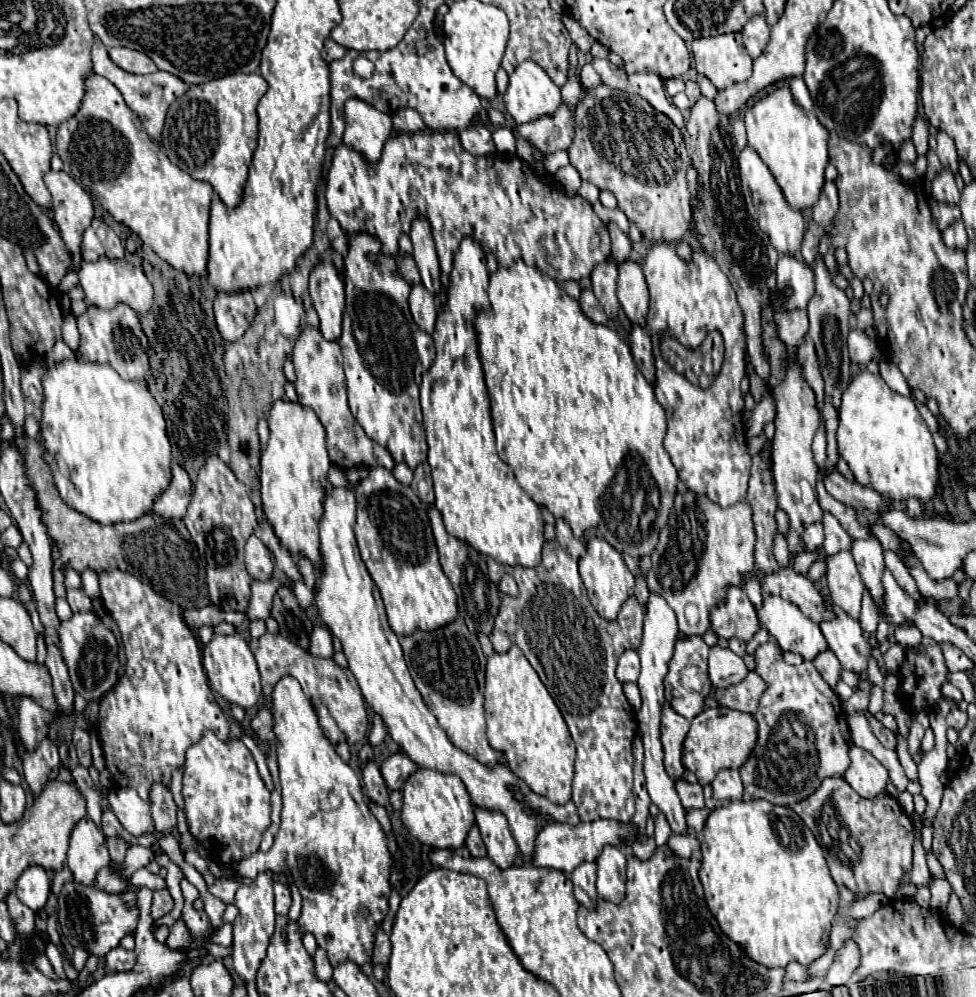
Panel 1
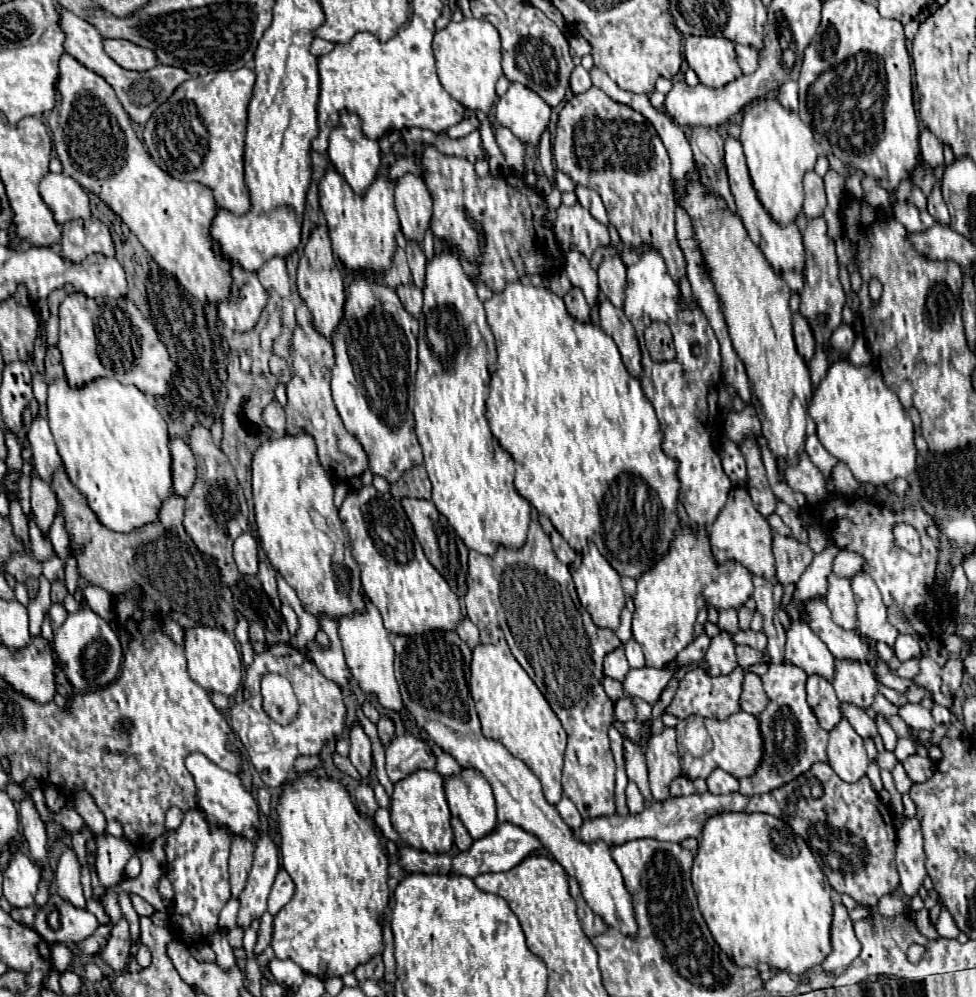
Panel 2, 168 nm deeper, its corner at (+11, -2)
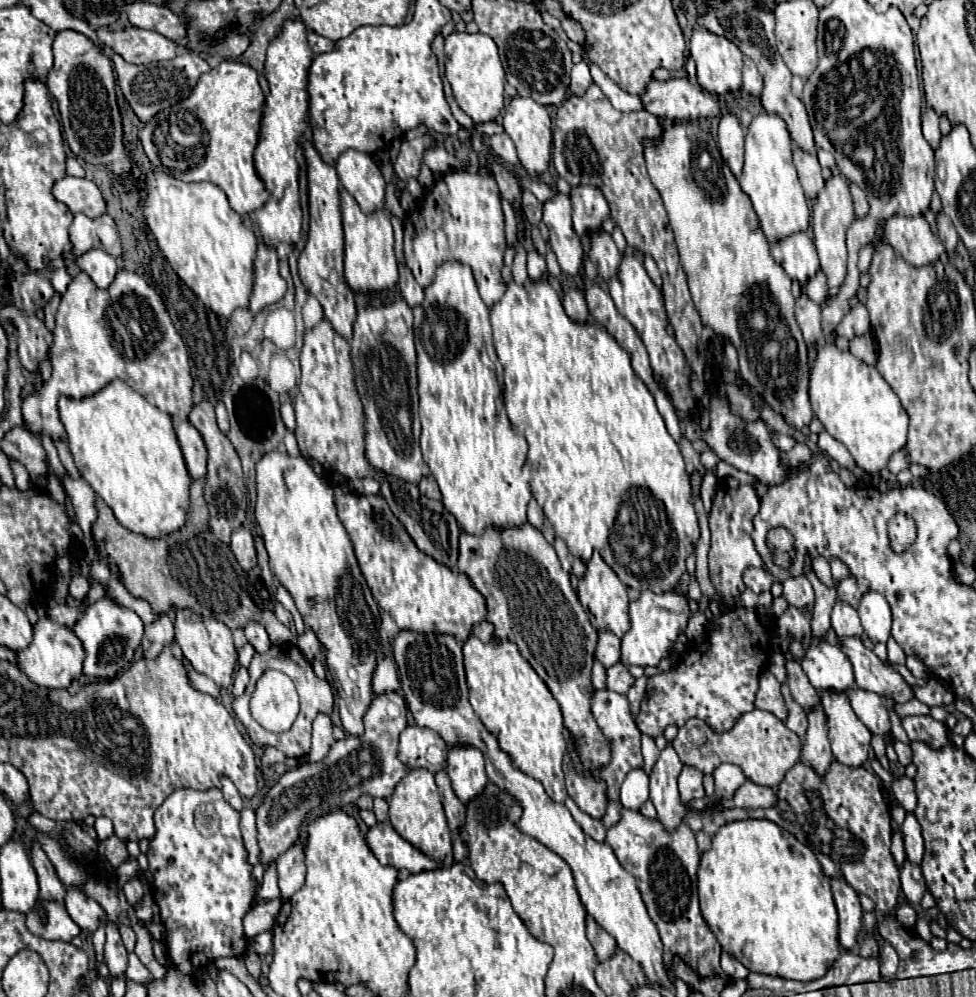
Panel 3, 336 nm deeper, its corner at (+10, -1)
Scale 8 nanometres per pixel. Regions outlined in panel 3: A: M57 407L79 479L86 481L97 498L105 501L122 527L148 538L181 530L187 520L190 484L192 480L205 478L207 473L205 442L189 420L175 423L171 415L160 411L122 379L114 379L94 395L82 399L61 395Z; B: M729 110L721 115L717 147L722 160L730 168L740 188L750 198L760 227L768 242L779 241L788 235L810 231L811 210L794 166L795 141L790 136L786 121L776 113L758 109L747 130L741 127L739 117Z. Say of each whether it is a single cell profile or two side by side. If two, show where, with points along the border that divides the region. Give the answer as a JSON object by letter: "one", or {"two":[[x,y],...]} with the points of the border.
{"A":{"two":[[174,422],[174,432],[185,463],[185,469],[193,479]]},"B":{"two":[[745,130],[743,165],[739,179]]}}

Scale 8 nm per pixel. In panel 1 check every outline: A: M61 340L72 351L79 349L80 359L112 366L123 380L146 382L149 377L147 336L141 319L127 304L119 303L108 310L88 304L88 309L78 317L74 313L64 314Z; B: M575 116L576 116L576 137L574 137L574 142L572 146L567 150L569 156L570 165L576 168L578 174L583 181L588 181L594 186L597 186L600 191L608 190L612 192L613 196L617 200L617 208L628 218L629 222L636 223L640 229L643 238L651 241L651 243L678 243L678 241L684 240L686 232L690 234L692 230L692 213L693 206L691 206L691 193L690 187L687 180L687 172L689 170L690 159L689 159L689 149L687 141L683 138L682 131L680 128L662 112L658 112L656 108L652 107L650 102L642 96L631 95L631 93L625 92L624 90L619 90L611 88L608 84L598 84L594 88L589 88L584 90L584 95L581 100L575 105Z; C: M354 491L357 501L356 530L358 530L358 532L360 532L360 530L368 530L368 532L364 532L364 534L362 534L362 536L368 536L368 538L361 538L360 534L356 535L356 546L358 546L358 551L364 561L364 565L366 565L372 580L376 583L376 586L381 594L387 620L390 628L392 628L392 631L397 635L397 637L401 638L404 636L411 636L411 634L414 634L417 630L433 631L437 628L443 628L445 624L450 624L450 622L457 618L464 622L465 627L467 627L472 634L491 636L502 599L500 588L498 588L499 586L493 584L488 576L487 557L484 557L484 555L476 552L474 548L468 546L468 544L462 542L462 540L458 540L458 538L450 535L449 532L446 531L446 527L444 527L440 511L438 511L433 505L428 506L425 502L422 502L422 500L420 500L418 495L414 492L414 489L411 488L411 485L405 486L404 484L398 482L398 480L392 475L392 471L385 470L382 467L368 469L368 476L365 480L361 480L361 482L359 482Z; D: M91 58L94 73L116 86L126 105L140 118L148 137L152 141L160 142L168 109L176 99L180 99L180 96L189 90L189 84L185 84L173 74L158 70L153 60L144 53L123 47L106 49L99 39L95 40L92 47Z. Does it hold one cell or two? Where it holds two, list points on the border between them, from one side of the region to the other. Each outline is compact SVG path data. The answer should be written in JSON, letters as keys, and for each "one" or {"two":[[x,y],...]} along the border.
{"A":{"two":[[77,317],[76,326],[79,333],[79,348]]},"B":"one","C":{"two":[[428,506],[426,511],[438,554],[438,562],[456,596],[458,617]]},"D":{"two":[[107,49],[108,58],[129,73],[146,74],[158,70]]}}

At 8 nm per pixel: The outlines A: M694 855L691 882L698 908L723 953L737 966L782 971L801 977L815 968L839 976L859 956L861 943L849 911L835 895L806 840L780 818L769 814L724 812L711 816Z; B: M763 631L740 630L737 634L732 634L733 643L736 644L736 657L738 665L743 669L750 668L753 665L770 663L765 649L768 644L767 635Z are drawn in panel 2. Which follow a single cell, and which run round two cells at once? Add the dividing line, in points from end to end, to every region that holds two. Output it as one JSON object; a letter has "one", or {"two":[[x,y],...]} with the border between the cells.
{"A":{"two":[[833,895],[830,926],[831,950],[818,965],[819,967]]},"B":{"two":[[736,646],[738,644],[745,644],[763,651]]}}

